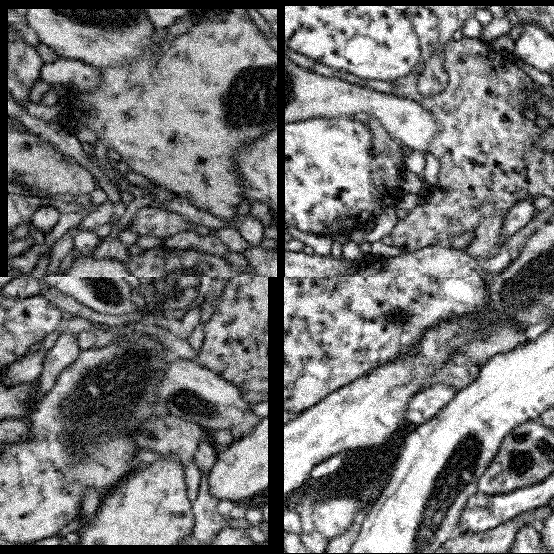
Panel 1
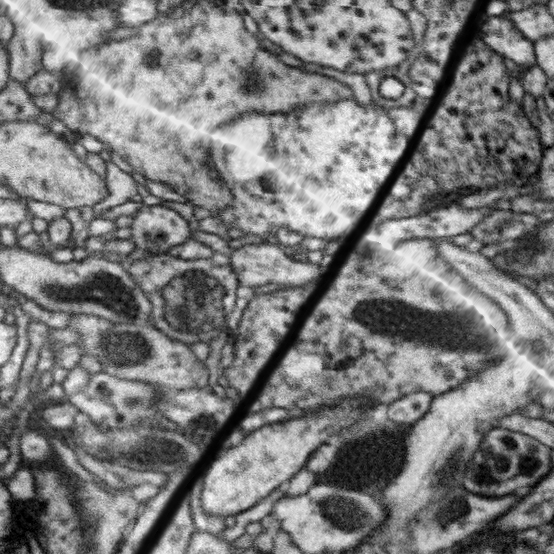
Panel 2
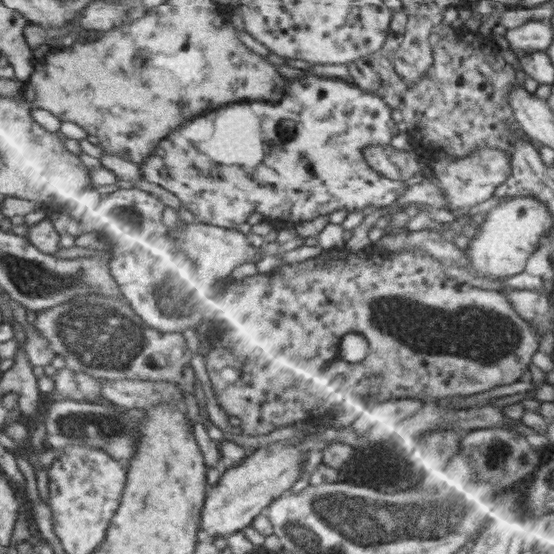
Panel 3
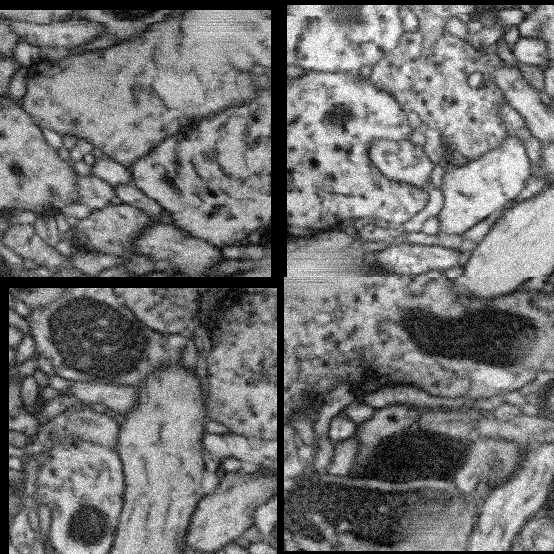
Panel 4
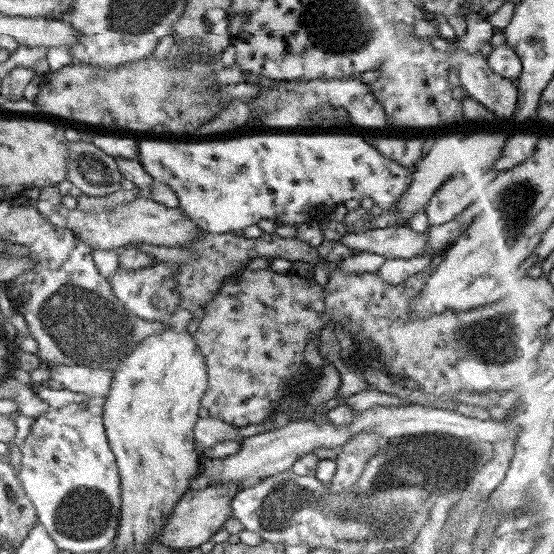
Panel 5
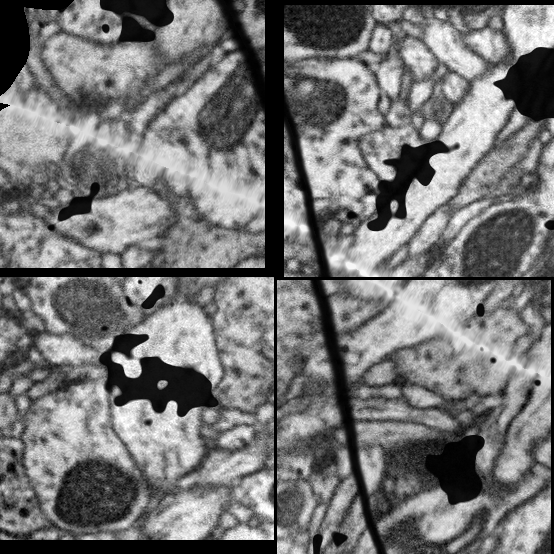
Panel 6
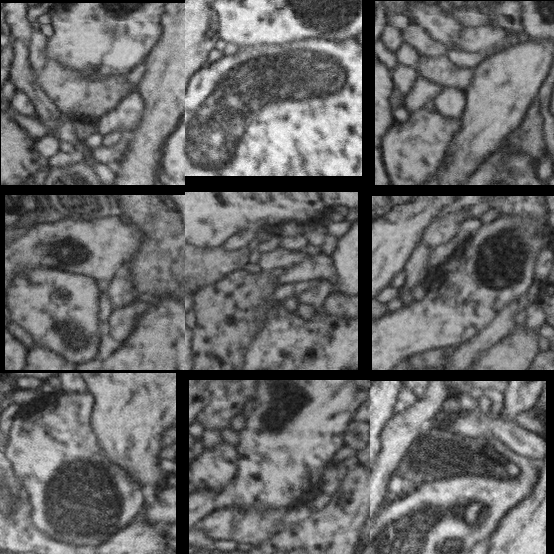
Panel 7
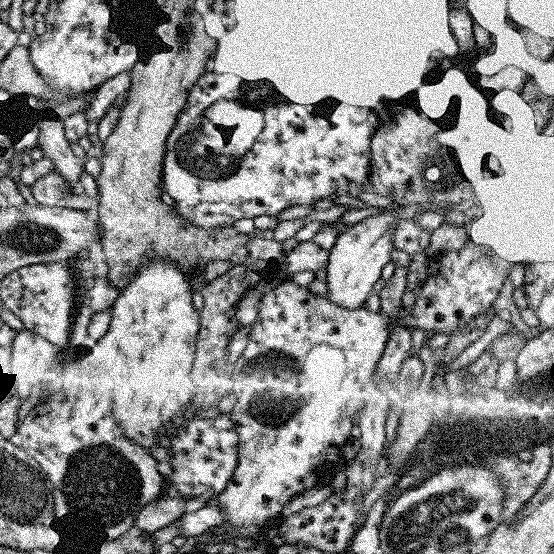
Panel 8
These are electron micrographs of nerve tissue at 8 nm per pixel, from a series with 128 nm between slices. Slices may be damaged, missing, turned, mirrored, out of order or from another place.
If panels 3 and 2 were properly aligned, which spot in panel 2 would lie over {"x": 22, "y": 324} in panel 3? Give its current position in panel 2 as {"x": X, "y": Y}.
{"x": 32, "y": 330}

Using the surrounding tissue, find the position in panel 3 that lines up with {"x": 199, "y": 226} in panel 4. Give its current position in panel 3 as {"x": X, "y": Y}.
{"x": 199, "y": 213}

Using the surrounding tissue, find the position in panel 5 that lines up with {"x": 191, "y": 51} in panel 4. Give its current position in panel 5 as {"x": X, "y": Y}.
{"x": 198, "y": 64}

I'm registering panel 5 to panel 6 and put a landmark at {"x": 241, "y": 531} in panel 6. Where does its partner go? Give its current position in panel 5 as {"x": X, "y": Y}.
{"x": 223, "y": 548}

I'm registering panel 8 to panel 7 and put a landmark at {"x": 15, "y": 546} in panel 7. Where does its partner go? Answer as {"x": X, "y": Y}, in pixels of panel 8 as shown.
{"x": 30, "y": 543}

